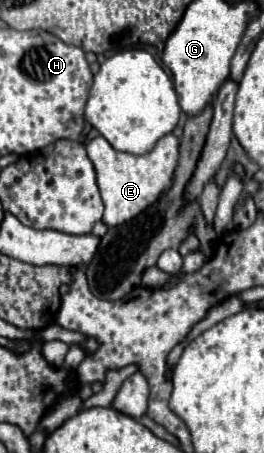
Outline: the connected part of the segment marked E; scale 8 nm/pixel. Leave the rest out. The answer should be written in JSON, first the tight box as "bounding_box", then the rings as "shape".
{"bounding_box":[86,133,180,227],"shape":[[[168,133],[156,143],[156,147],[150,153],[130,155],[116,151],[102,135],[98,135],[86,145],[86,151],[90,161],[94,163],[98,175],[98,187],[106,207],[102,221],[108,227],[116,227],[146,211],[152,203],[156,203],[164,195],[164,191],[168,191],[168,187],[172,187],[172,175],[176,171],[180,155],[180,139],[174,133]]]}

